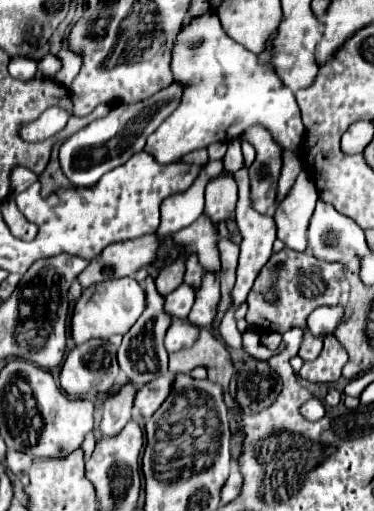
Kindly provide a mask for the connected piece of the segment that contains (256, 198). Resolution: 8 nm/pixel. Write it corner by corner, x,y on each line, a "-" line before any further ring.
249,127
243,137
257,149
257,159
249,167
251,175
251,201
259,213
271,213
275,207
277,195
277,179
281,169
281,145
273,141
273,135
261,127

